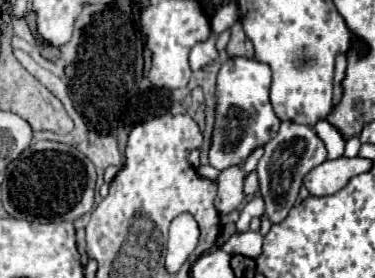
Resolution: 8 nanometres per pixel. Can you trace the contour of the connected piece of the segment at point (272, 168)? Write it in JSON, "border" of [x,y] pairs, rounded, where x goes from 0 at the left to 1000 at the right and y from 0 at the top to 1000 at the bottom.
{"border":[[[749,439],[749,460],[733,496],[723,496],[707,518],[707,554],[685,590],[685,626],[696,655],[696,705],[707,719],[707,770],[717,777],[723,799],[749,799],[765,763],[781,748],[797,676],[808,662],[808,633],[856,590],[872,568],[867,518],[856,496],[819,460],[813,446],[787,446],[787,439]]]}

